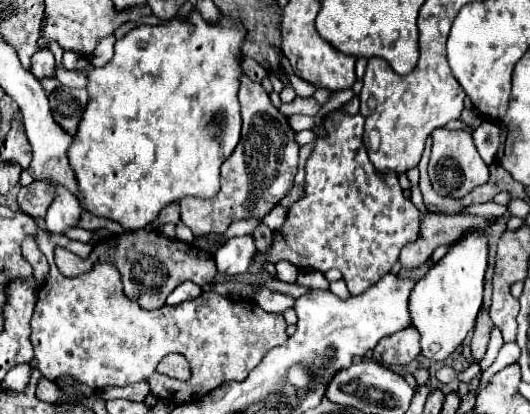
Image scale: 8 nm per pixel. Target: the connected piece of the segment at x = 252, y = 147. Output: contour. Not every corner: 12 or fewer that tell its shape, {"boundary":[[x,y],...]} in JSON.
{"boundary":[[244,74],[242,138],[220,192],[180,200],[194,236],[262,220],[294,184],[298,144]]}

